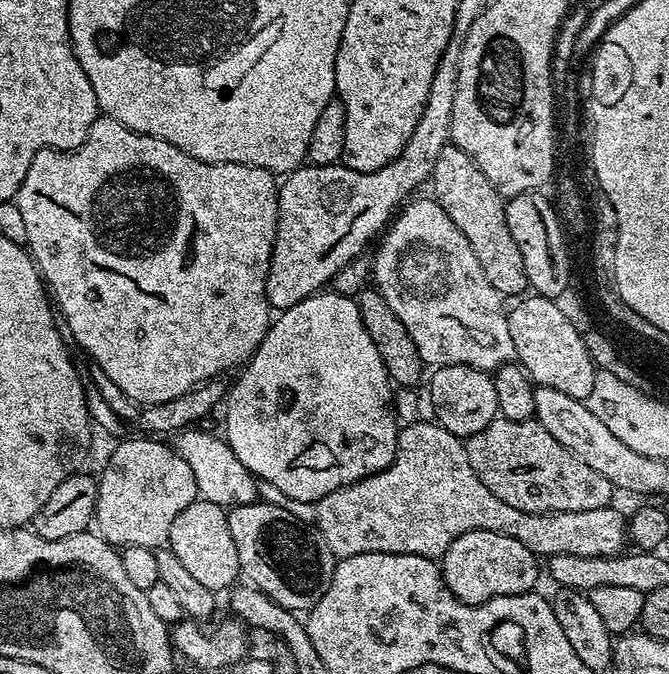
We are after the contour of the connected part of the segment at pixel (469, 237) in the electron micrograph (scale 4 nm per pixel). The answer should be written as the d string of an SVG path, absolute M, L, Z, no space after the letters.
M449 142L442 150L442 154L438 154L438 162L434 162L431 184L431 195L438 202L438 206L446 210L446 218L450 218L450 222L454 222L454 226L458 226L462 234L466 234L466 242L470 242L470 250L474 250L474 258L478 258L478 266L482 266L482 274L486 274L486 282L490 282L490 286L494 286L494 290L498 290L504 298L516 295L519 297L527 293L529 287L526 266L522 266L522 254L514 242L514 237L510 235L510 226L506 226L505 197L492 185L490 178L486 178L486 174L478 170L474 158L470 158L470 154L466 154L458 145Z

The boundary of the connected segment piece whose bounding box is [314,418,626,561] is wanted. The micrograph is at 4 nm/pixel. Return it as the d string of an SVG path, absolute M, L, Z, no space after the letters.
M420 418L415 423L405 424L399 429L396 438L396 457L392 459L391 466L386 470L382 470L373 476L362 478L345 488L334 490L330 494L323 496L321 500L316 501L314 524L315 527L320 529L322 538L326 542L326 546L330 546L333 556L343 558L354 554L381 552L382 554L418 554L419 556L439 561L446 554L450 542L454 542L454 538L458 538L470 530L490 530L494 534L506 534L506 538L518 538L518 542L522 542L522 546L526 546L526 550L530 550L538 558L547 558L558 554L578 554L578 558L598 558L599 556L619 556L625 551L625 513L615 512L615 507L612 506L599 508L598 510L570 510L569 512L527 512L526 510L518 510L515 506L506 506L506 502L502 502L502 498L494 498L494 494L490 494L490 490L486 490L486 486L482 486L482 478L478 478L478 474L474 474L474 466L470 466L470 458L468 457L465 441L461 437L450 434L450 430L446 430L440 424L433 422L431 419L428 420Z

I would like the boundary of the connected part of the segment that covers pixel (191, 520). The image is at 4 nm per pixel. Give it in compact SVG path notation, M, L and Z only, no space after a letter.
M198 498L193 504L186 506L186 510L182 510L178 518L174 518L174 526L170 526L167 547L178 554L178 562L182 562L182 567L211 592L223 593L223 588L231 589L237 583L240 576L238 550L230 535L228 513L220 504Z

